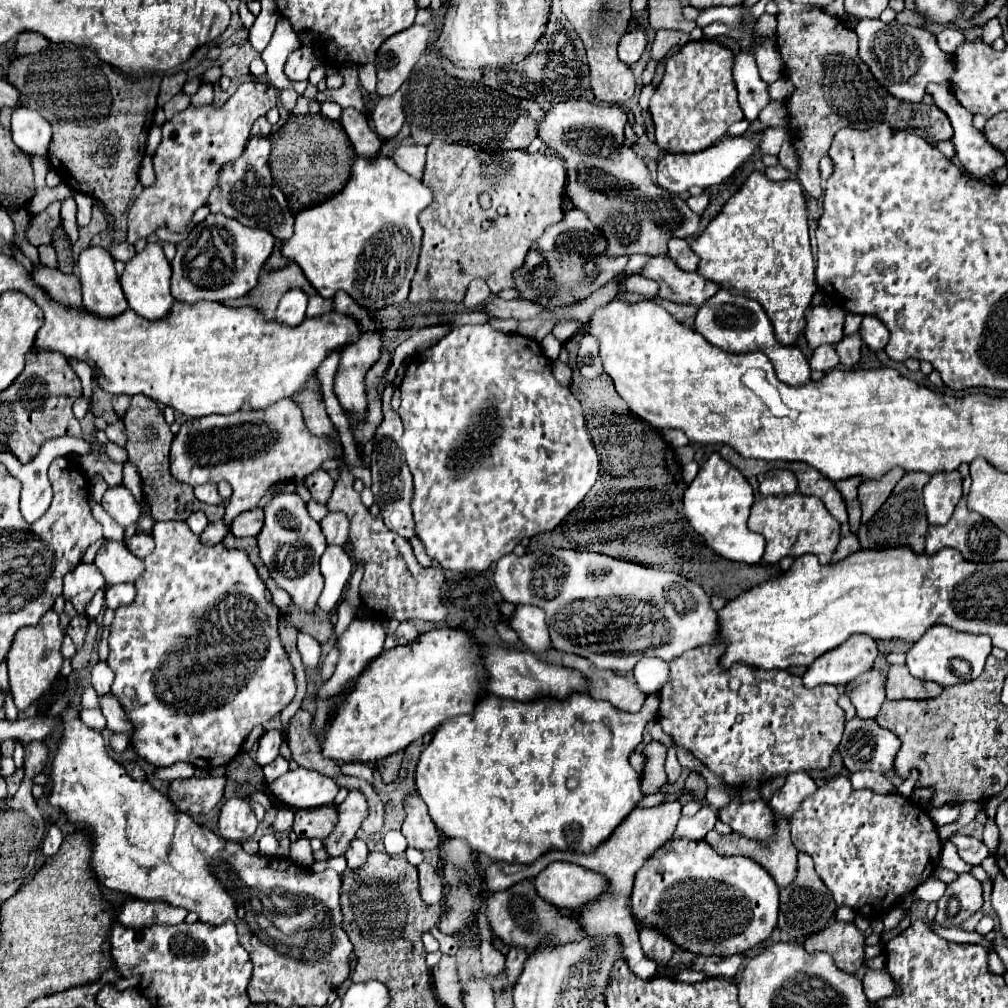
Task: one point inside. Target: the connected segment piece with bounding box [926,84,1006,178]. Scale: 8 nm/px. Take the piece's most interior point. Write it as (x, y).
(979, 158)

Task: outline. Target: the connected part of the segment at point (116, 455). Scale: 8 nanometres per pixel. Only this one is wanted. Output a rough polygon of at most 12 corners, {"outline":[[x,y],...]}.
{"outline":[[111,441],[101,444],[110,462],[126,462],[126,452]]}

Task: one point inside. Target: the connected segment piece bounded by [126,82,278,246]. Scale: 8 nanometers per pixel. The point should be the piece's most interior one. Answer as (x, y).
(197, 143)

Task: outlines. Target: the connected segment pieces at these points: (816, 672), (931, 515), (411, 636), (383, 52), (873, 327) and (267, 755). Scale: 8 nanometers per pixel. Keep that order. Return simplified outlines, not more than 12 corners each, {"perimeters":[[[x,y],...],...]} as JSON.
{"perimeters":[[[854,634],[808,666],[804,686],[848,684],[870,670],[874,638]],[[958,472],[924,486],[930,524],[946,524],[962,496]],[[402,622],[394,634],[386,636],[383,648],[416,640],[414,622]],[[412,24],[380,46],[376,92],[392,96],[428,48]],[[864,316],[860,336],[870,350],[882,350],[890,332],[874,316]],[[266,732],[258,742],[256,764],[264,766],[278,756],[282,734]]]}

